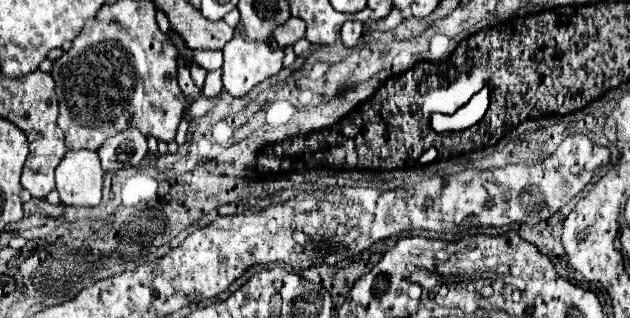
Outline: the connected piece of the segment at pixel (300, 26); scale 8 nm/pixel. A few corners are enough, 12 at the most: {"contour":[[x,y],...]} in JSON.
{"contour":[[298,17],[276,27],[278,45],[304,39],[306,23]]}

